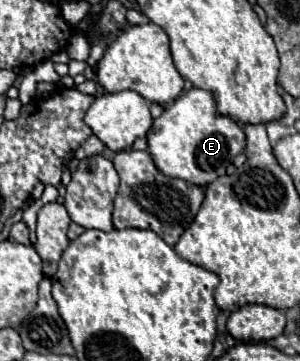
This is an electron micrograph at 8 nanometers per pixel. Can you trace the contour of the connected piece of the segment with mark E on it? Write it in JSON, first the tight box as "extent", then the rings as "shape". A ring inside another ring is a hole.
{"extent":[147,88,247,186],"shape":[[[191,88],[167,106],[165,112],[153,122],[147,142],[155,166],[165,176],[177,176],[191,184],[205,186],[225,174],[235,156],[245,150],[247,138],[239,122],[231,122],[231,118],[215,114],[215,96],[209,90]]]}

